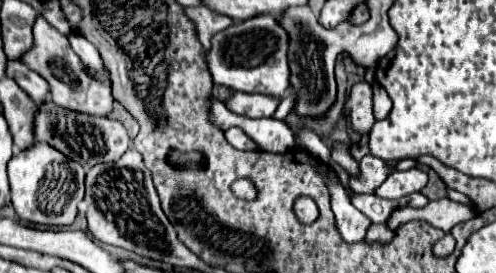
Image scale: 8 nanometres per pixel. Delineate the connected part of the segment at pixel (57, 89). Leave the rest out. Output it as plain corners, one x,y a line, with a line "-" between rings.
37,16
37,22
33,26
33,34
35,34
35,44
29,52
23,54
21,62
25,62
33,72
37,72
39,76
43,76
49,82
49,90
51,90
51,100
57,106
63,106
67,110
77,110
83,114
93,114
93,116
109,116
113,112
113,94
111,88
101,84
97,78
93,78
87,70
83,74
83,70
79,70
79,58
73,54
69,40
59,34
57,30
53,30
53,26
49,26
49,22
45,22
41,16

